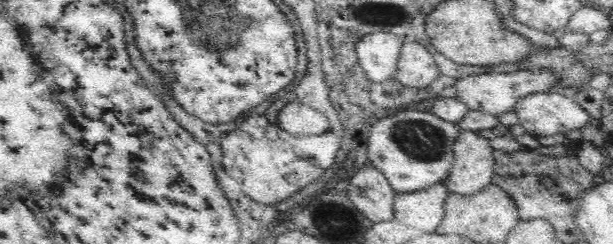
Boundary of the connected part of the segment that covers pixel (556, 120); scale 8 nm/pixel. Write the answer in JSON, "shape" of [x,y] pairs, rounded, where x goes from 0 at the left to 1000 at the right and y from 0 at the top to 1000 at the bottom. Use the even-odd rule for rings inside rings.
{"shape":[[[904,369],[860,381],[845,402],[835,451],[845,480],[845,504],[871,561],[918,561],[925,537],[954,516],[962,484],[931,385]]]}

